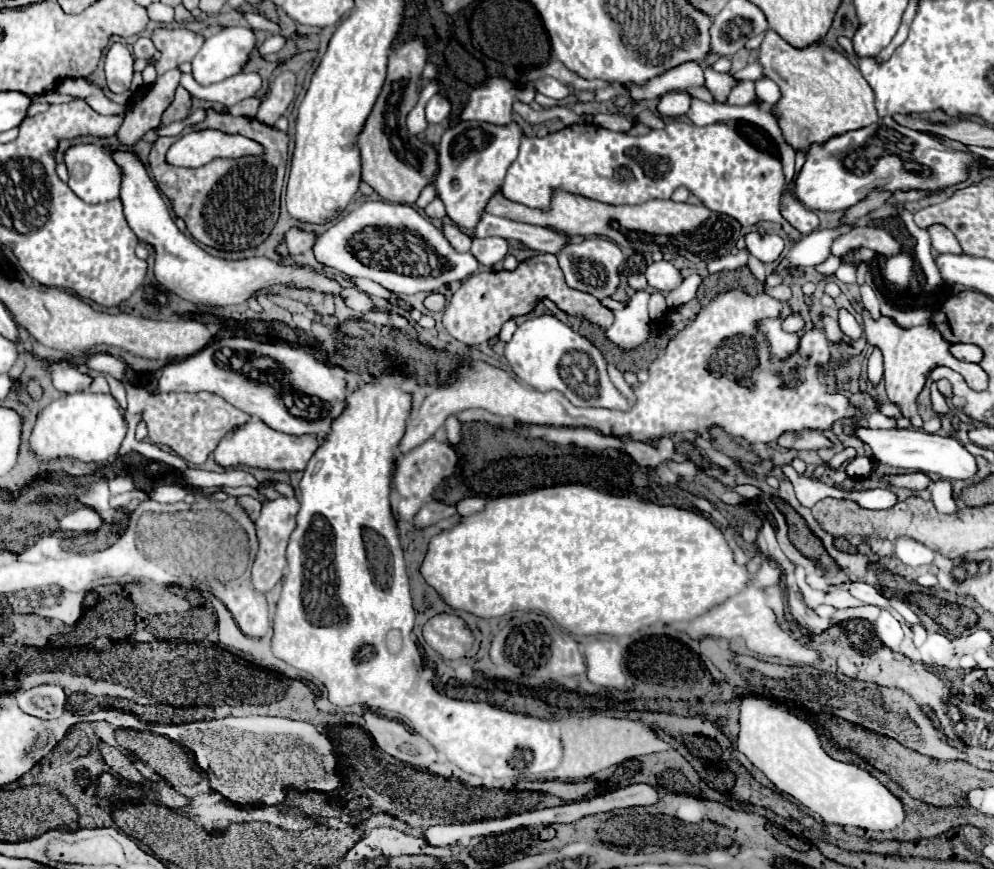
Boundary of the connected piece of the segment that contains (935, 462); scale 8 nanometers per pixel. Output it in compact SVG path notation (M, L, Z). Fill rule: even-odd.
M858 425L854 427L854 437L872 449L876 461L904 471L924 471L930 475L940 475L944 479L972 479L978 471L976 457L958 439L948 435L926 433L920 429L870 429Z

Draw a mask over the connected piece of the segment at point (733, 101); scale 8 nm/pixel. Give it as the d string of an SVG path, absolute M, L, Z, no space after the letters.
M742 81L730 93L730 99L726 103L730 103L730 105L756 105L756 107L762 105L760 97L756 95L756 89L754 89L754 83L752 81Z

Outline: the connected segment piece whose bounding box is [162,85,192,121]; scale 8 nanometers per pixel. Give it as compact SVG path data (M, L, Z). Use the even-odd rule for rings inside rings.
M180 85L180 87L176 89L176 95L174 95L172 103L170 103L168 109L164 111L162 121L184 121L184 119L188 119L192 105L190 105L190 101L186 103L184 99L192 99L192 97L190 97L190 93Z

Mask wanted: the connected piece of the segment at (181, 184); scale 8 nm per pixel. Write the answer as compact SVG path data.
M260 125L260 141L266 147L262 157L214 159L200 169L184 169L166 161L166 153L176 143L176 137L156 139L150 151L150 169L160 191L172 201L176 217L186 221L196 241L218 251L244 251L258 247L274 229L280 215L280 193L288 163L288 135L274 127Z

